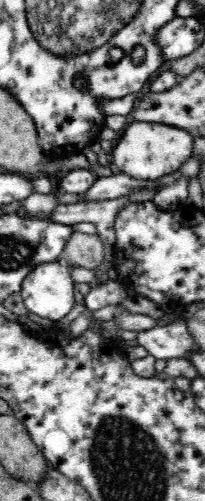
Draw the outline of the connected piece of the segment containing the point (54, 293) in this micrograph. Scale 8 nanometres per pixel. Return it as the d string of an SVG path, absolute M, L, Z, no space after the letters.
M55 261L28 273L19 292L28 312L59 323L76 303L73 285L70 266Z

